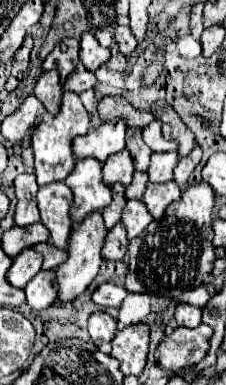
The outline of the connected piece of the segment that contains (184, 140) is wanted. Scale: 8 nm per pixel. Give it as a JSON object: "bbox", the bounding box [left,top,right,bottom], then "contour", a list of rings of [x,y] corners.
{"bbox":[157,107,195,157],"contour":[[[169,107],[169,111],[171,111],[171,113],[157,113],[157,117],[159,117],[161,121],[169,123],[172,130],[171,136],[179,143],[179,155],[185,157],[185,155],[189,155],[189,153],[193,151],[193,147],[195,147],[195,137],[193,137],[193,133],[189,131],[189,127],[179,119],[179,115],[173,113],[171,107]]]}

